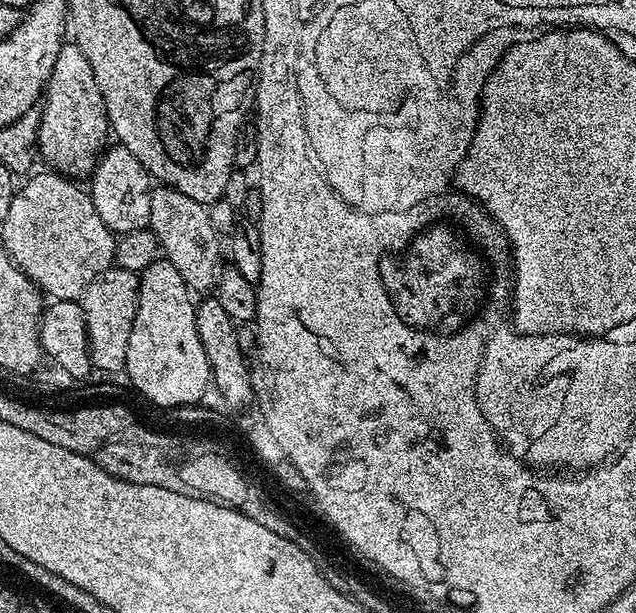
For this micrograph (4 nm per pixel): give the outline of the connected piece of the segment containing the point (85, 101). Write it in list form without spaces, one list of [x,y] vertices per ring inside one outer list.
[[[64,43],[56,55],[50,82],[46,84],[44,100],[40,105],[41,117],[36,144],[37,156],[47,161],[55,173],[71,179],[82,179],[93,174],[100,154],[107,148],[110,120],[104,107],[104,95],[92,75],[92,67],[84,51],[73,43]]]

